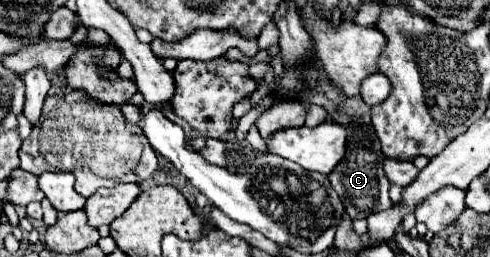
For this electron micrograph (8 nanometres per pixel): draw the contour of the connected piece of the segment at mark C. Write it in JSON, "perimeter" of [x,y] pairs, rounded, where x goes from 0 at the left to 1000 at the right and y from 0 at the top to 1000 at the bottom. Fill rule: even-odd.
{"perimeter":[[[651,276],[643,339],[627,354],[627,370],[614,385],[622,409],[655,409],[667,440],[671,463],[704,494],[708,510],[708,588],[704,611],[688,634],[688,650],[676,665],[671,704],[688,759],[696,767],[704,821],[716,852],[745,852],[749,837],[737,829],[757,829],[757,821],[786,821],[802,798],[794,774],[794,704],[782,673],[782,588],[773,572],[773,541],[765,525],[765,502],[757,494],[757,416],[741,401],[741,385],[729,377],[704,377],[692,339],[684,339],[667,292]]]}

